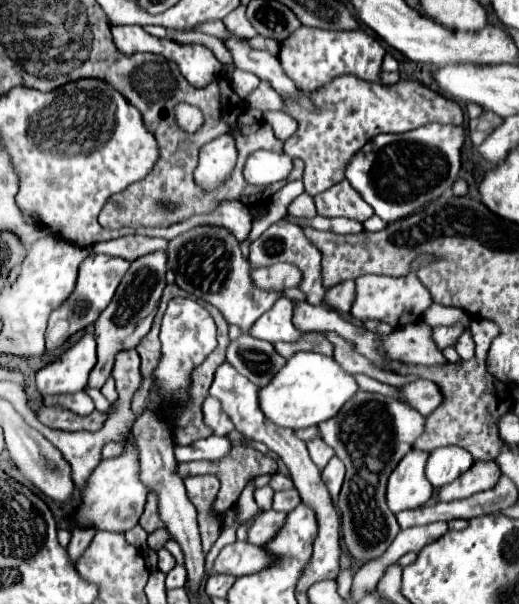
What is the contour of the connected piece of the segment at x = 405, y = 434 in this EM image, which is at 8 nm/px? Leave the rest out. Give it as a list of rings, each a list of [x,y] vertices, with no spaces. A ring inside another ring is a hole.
[[[356,392],[342,408],[340,414],[334,418],[322,422],[320,434],[328,446],[334,448],[336,456],[346,464],[346,480],[340,492],[340,512],[342,512],[342,528],[344,528],[344,548],[350,552],[350,556],[356,562],[370,562],[374,558],[380,558],[386,548],[392,544],[396,534],[400,532],[400,526],[396,522],[396,516],[388,510],[386,506],[386,482],[400,458],[414,446],[414,440],[422,434],[422,424],[424,416],[408,404],[400,404],[394,398],[384,398],[382,394],[372,394],[372,392]]]

